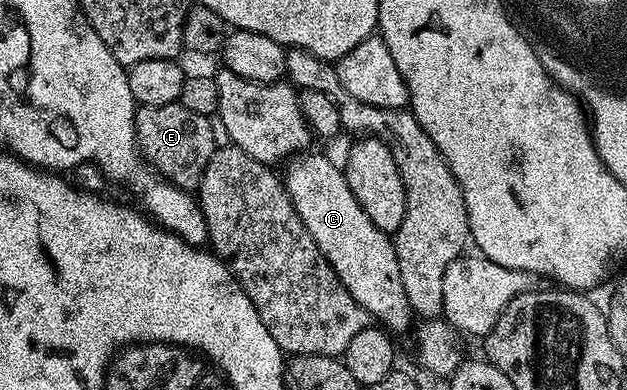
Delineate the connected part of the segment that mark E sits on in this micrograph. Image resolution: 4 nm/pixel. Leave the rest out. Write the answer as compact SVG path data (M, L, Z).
M180 102L138 107L135 134L141 159L164 180L186 190L195 190L201 185L203 170L207 170L207 162L211 162L211 154L218 147L209 117L187 110Z

